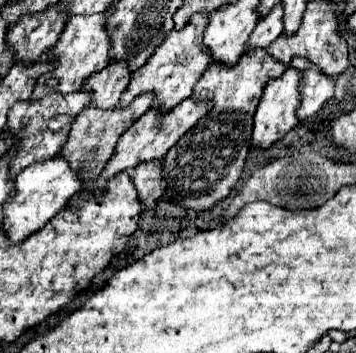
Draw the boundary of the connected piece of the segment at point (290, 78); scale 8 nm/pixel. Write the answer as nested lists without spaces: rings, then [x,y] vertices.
[[[290,66],[280,78],[270,78],[268,84],[264,86],[262,98],[260,98],[256,114],[254,114],[254,130],[252,130],[252,144],[254,146],[268,148],[298,124],[296,110],[300,108],[300,90],[304,86],[302,74],[304,74],[302,70]]]

